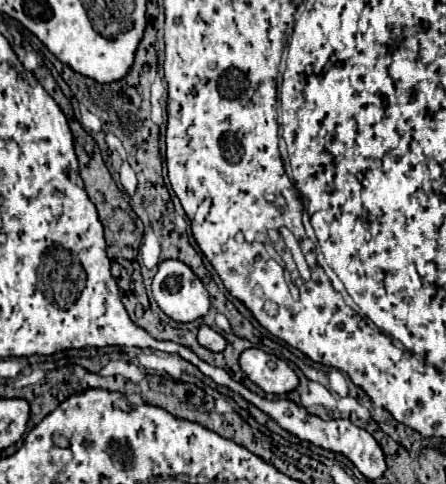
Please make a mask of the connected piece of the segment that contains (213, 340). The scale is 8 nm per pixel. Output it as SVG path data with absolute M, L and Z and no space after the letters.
M200 325L198 327L198 343L202 347L214 351L214 353L224 351L224 347L226 347L226 339L220 333L216 333L214 329L210 329L208 325Z

